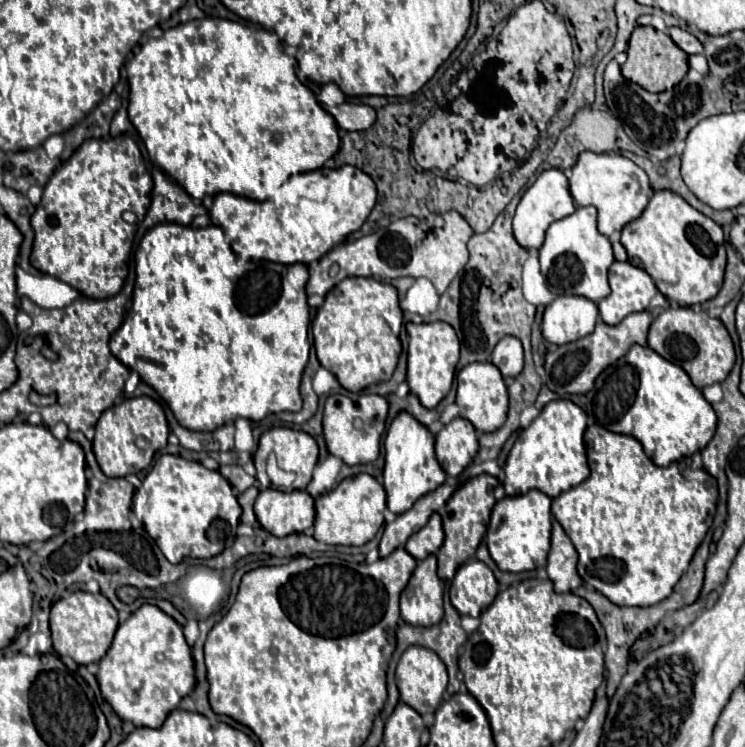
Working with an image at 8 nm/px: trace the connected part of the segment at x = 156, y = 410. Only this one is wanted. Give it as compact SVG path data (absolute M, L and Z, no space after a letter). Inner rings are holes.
M143 395L125 399L121 405L109 407L95 425L95 439L93 439L93 453L99 461L101 471L107 477L125 477L129 473L139 473L147 469L153 461L155 451L167 445L169 425L163 413L163 407Z

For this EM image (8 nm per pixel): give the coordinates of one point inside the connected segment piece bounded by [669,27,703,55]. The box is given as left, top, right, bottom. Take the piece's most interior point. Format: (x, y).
(686, 41)

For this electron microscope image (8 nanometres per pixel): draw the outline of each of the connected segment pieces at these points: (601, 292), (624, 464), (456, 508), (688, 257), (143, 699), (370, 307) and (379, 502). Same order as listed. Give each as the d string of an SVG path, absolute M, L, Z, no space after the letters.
M577 207L575 213L551 223L547 239L539 249L541 273L553 295L581 295L595 303L611 293L607 273L613 261L609 239L597 231L595 207Z
M599 425L587 427L585 447L591 475L569 491L563 491L551 505L553 517L561 523L579 553L579 577L615 605L655 605L671 595L713 523L717 505L715 479L705 469L693 469L689 457L671 463L669 467L657 467L645 455L637 439L607 431Z
M491 475L471 477L467 483L463 483L455 491L455 495L439 511L439 515L443 519L443 531L445 531L445 541L443 541L441 549L437 551L437 567L439 567L437 573L439 573L441 581L451 581L457 567L475 555L475 551L487 531L489 515L495 505L495 487L497 485L499 485L499 481Z
M655 191L645 211L623 227L621 245L627 249L629 263L645 269L657 289L683 307L713 299L723 285L727 267L723 229L673 191Z
M141 605L125 623L119 625L107 655L99 661L97 681L103 697L121 719L133 721L137 727L161 727L165 717L179 705L181 697L189 695L195 685L193 657L189 645L185 643L181 625L155 605Z
M347 277L325 295L325 303L323 303L323 307L319 307L317 317L313 321L311 331L313 331L313 339L315 339L317 359L327 371L331 371L337 377L341 387L345 387L347 391L363 391L365 387L369 387L373 383L389 381L395 371L397 361L399 361L399 355L401 355L399 339L401 323L403 323L403 313L401 313L399 301L397 301L395 287L372 277Z
M359 473L355 477L343 479L333 491L323 493L315 501L315 539L329 545L365 545L375 537L383 525L385 511L385 489L371 475Z

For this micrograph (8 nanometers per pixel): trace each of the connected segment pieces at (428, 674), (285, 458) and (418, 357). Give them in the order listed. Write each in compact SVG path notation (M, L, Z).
M409 647L397 665L397 687L401 699L419 715L433 713L441 703L441 689L447 689L443 661L425 647Z
M271 427L269 431L265 431L265 433L261 435L259 447L257 447L255 455L253 455L255 469L257 469L257 479L259 479L259 483L263 485L263 489L265 489L265 487L271 487L271 481L269 481L269 477L267 477L267 473L265 473L265 459L269 457L271 451L275 451L277 463L279 463L281 469L293 471L293 473L297 475L293 487L295 487L295 489L305 489L305 487L309 485L309 481L311 481L311 473L313 473L313 469L315 469L315 465L317 465L317 457L319 457L319 445L317 445L317 441L315 441L309 433L305 433L305 431L295 431L295 429L289 429L289 427Z
M407 323L409 347L407 347L407 383L423 407L435 407L451 389L455 367L459 361L459 339L449 323Z

